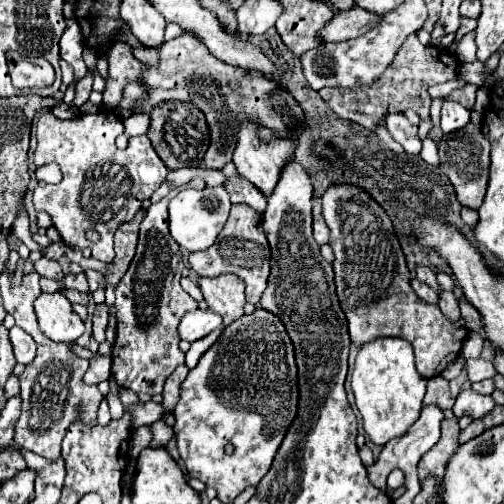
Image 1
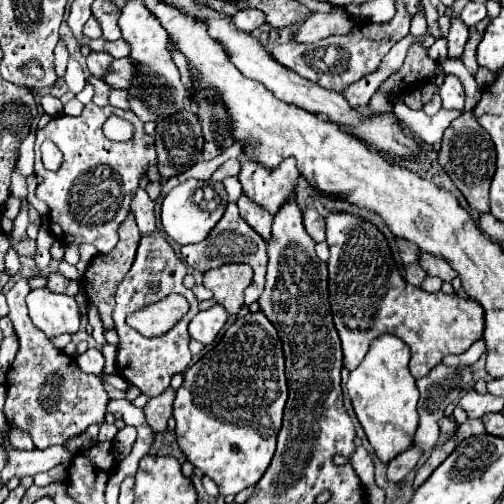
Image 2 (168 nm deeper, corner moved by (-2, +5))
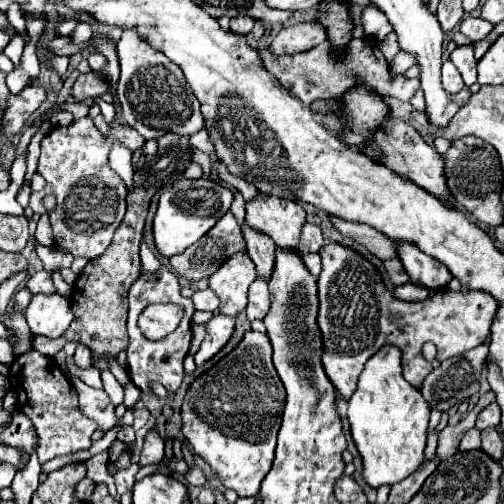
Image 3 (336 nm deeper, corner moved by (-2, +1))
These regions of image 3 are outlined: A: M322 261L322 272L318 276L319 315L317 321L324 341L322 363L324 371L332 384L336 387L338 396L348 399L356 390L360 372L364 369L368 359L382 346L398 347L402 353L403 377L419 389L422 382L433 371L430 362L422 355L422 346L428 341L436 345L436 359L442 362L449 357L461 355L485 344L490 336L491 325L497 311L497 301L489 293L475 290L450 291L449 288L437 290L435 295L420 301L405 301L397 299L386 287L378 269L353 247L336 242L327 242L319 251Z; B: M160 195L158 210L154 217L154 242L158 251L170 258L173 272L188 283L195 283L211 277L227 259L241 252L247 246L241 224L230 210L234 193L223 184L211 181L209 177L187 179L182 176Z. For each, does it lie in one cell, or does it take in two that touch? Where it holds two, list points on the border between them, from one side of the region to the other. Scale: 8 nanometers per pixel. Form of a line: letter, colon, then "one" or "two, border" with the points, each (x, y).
A: one
B: two, border (228, 209), (196, 242), (193, 242), (186, 249), (174, 254), (170, 258)

